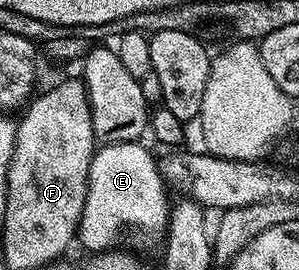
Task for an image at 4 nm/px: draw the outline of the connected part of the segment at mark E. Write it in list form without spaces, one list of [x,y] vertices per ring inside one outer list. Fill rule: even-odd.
[[[137,141],[103,144],[96,149],[89,164],[87,199],[83,204],[77,235],[78,245],[83,245],[87,252],[112,249],[118,243],[115,241],[130,230],[143,238],[150,234],[162,235],[166,231],[169,190],[159,175],[156,155],[151,155],[143,145],[142,141]]]

